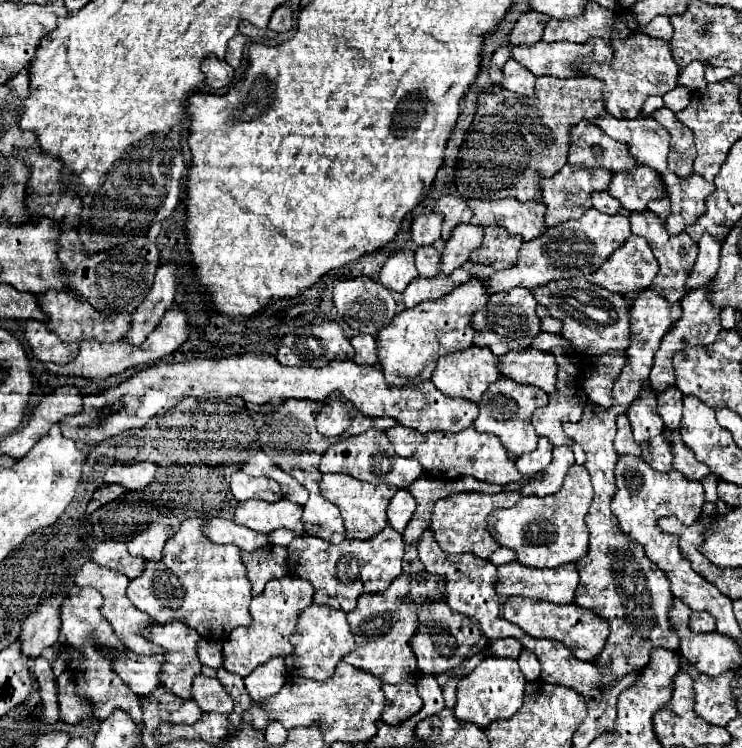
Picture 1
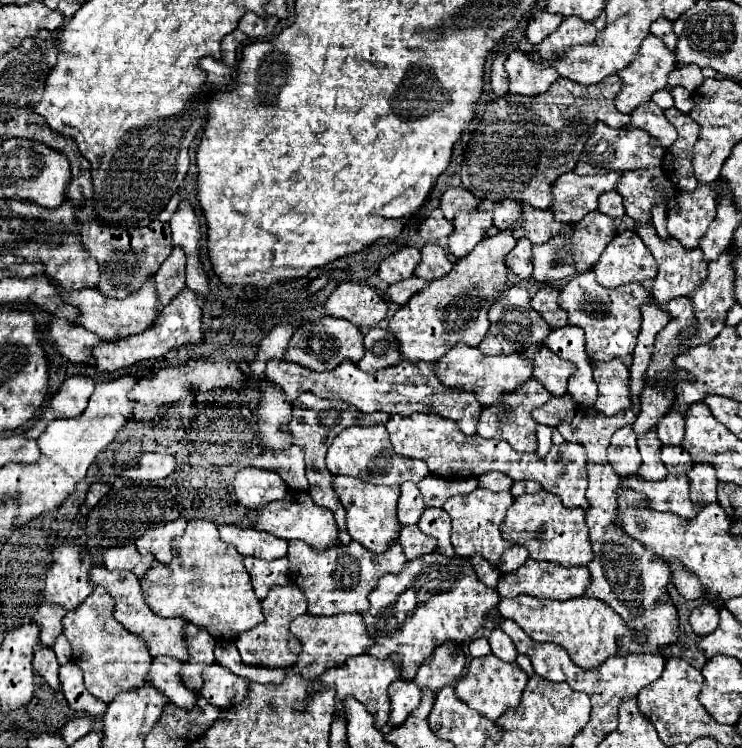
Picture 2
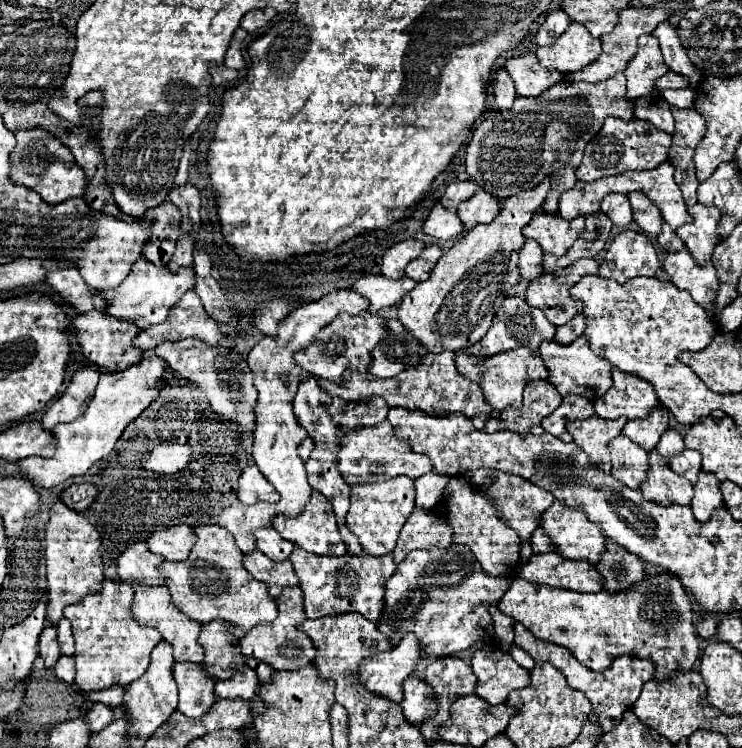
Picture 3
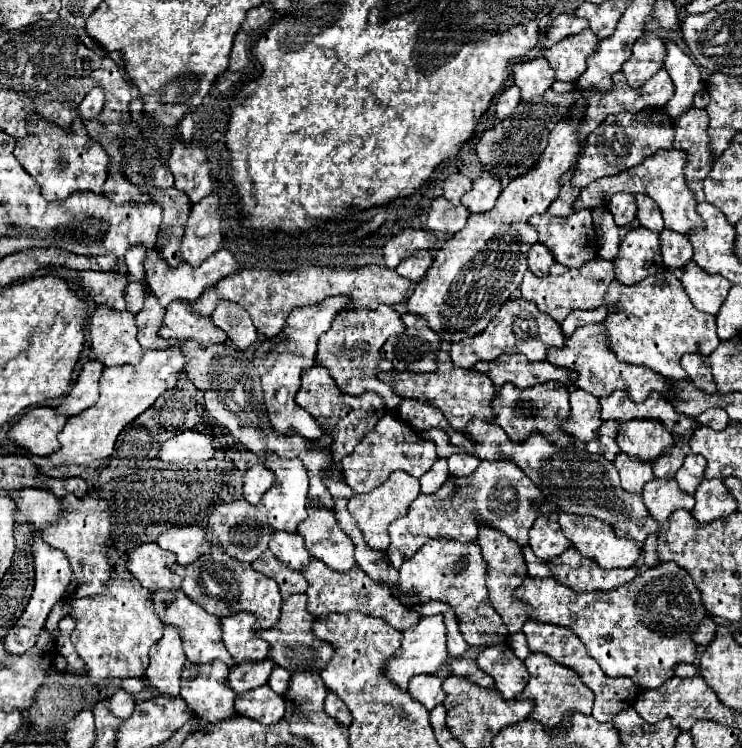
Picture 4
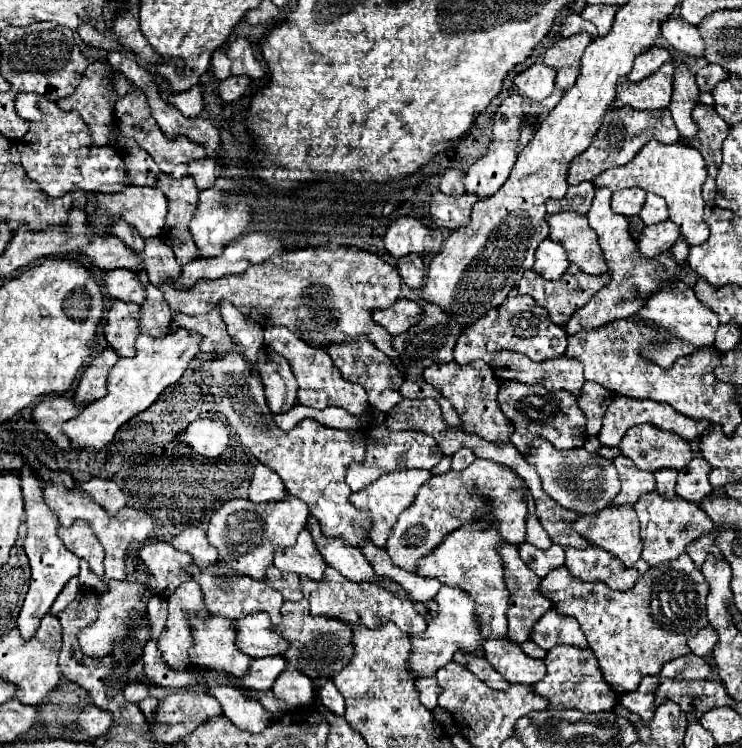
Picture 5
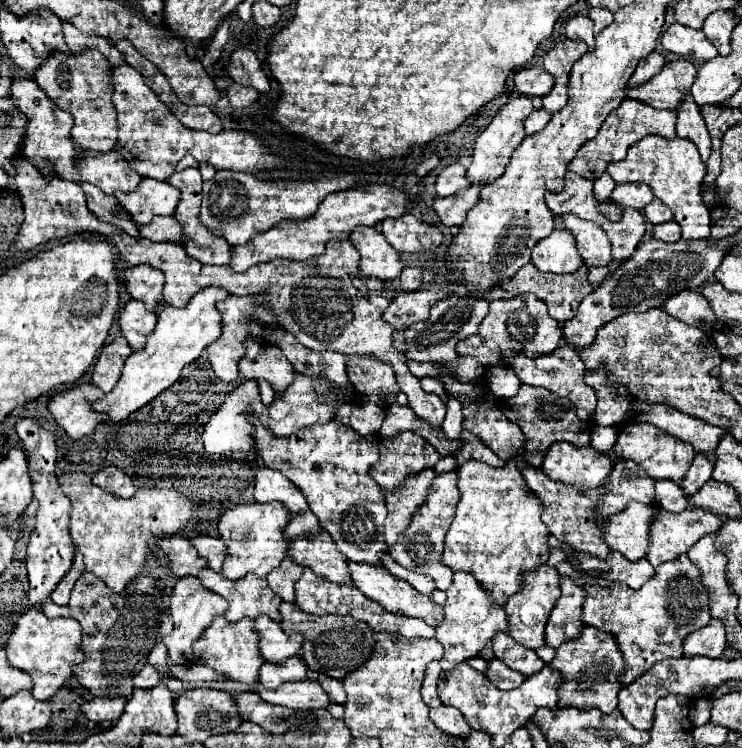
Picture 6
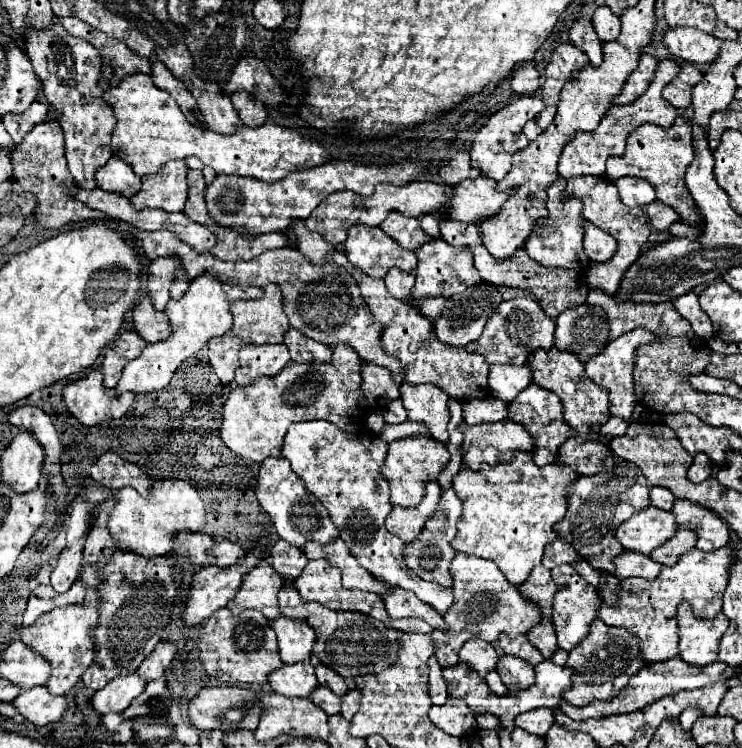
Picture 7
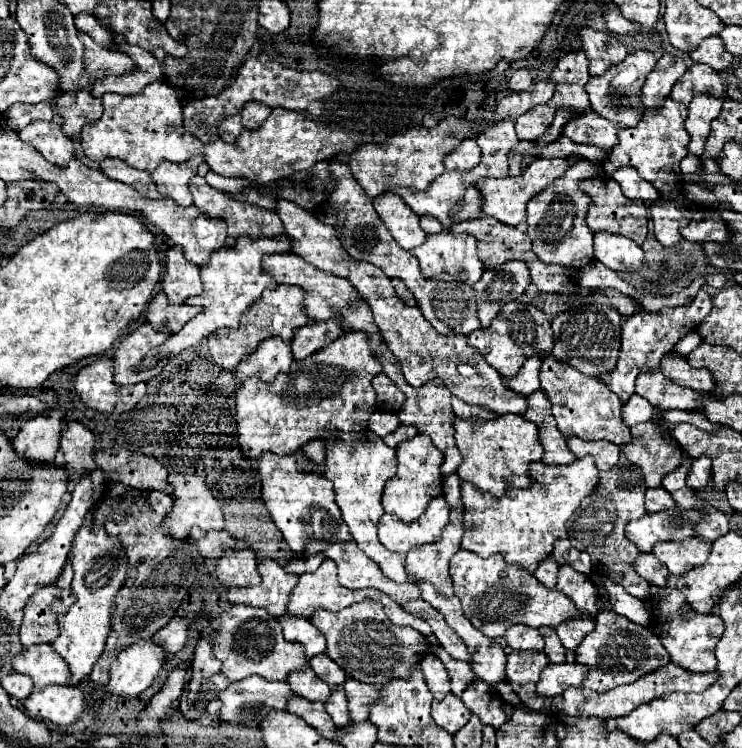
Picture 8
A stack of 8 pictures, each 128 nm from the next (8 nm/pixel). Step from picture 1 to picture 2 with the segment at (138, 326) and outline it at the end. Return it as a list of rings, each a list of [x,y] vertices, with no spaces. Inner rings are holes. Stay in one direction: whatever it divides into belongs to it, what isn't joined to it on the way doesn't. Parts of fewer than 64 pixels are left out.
[[[174,248],[172,254],[166,258],[166,262],[154,274],[156,294],[158,294],[158,300],[160,300],[160,310],[174,296],[178,296],[180,290],[186,286],[184,270],[186,270],[186,256],[184,256],[184,252],[180,248]]]

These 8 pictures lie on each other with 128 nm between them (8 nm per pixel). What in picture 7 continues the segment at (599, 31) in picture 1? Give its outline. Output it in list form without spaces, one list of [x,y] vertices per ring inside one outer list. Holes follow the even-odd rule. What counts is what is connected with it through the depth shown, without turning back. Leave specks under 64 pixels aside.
[[[560,44],[548,66],[546,66],[544,72],[544,78],[542,86],[558,86],[562,88],[564,82],[548,82],[546,79],[555,79],[555,80],[571,80],[572,72],[586,66],[588,64],[588,56],[584,56],[584,52],[572,44]]]

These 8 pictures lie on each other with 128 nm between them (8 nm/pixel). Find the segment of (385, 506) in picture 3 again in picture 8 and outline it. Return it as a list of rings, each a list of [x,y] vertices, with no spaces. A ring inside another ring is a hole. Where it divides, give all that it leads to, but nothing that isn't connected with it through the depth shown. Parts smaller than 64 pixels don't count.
[[[438,496],[436,500],[432,500],[432,504],[428,504],[428,512],[424,512],[420,520],[412,520],[412,524],[400,522],[398,516],[384,514],[380,518],[378,536],[388,550],[408,554],[416,546],[438,540],[446,524],[448,524],[448,504],[444,496]]]

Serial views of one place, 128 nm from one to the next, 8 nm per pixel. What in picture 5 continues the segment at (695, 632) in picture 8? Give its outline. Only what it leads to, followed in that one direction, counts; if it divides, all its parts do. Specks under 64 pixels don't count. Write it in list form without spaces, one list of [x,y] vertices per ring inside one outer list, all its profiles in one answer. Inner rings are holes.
[[[706,626],[706,628],[702,628],[702,630],[688,642],[688,646],[690,646],[690,650],[692,650],[694,654],[708,656],[708,654],[712,652],[716,640],[718,640],[716,630],[714,630],[712,626]]]

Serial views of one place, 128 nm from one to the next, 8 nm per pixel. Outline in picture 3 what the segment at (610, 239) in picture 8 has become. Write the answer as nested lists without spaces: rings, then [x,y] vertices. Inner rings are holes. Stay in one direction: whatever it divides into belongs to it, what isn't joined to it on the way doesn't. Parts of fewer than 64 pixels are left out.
[[[542,210],[534,212],[530,224],[522,230],[526,238],[536,240],[544,252],[562,256],[584,230],[584,216],[574,220],[564,220],[558,214],[546,214]]]

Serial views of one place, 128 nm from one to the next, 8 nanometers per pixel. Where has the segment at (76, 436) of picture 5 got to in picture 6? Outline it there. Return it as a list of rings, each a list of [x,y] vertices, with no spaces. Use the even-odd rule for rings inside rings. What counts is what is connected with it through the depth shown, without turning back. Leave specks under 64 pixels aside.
[[[204,288],[184,308],[174,308],[174,306],[162,308],[162,312],[158,314],[156,328],[146,338],[144,348],[138,352],[132,352],[126,358],[120,380],[116,382],[116,388],[92,404],[96,412],[102,412],[108,416],[106,424],[116,424],[128,418],[132,412],[146,406],[150,400],[154,400],[160,392],[170,388],[180,378],[182,368],[194,362],[200,356],[200,352],[220,336],[222,316],[216,310],[216,302],[228,296],[230,294],[222,288]]]

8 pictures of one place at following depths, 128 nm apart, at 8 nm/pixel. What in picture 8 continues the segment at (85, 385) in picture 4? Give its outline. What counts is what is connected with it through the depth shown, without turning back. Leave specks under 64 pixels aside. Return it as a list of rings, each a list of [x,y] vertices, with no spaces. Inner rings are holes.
[[[142,324],[132,334],[128,334],[120,342],[118,350],[112,356],[112,362],[114,362],[114,384],[118,384],[118,386],[130,386],[130,384],[148,382],[150,378],[154,378],[162,368],[154,368],[154,370],[146,370],[146,372],[134,372],[132,368],[152,348],[160,346],[168,336],[170,336],[168,330],[156,332],[150,324]]]

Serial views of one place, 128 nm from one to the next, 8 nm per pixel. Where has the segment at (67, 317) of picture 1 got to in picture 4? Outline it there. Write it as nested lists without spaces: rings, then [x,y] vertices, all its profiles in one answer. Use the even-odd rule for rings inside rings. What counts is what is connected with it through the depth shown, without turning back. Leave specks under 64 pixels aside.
[[[148,250],[148,260],[144,260],[144,272],[146,272],[144,284],[136,284],[136,280],[132,280],[132,276],[128,276],[128,288],[124,288],[124,300],[128,304],[126,310],[132,314],[138,314],[140,308],[144,308],[144,294],[146,292],[152,292],[158,298],[162,308],[166,308],[170,302],[174,302],[178,298],[196,300],[196,298],[200,298],[204,288],[210,288],[212,284],[216,284],[216,280],[226,278],[228,274],[234,274],[236,270],[238,270],[238,264],[228,250],[218,250],[216,254],[212,254],[208,260],[204,260],[196,268],[186,262],[180,262],[176,268],[168,268],[166,262],[154,250]]]

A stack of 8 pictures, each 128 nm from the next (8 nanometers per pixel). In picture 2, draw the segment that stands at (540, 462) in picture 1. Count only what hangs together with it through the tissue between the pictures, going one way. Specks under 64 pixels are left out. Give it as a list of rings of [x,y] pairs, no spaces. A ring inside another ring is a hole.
[[[540,424],[536,436],[538,436],[538,450],[536,450],[536,454],[538,454],[540,458],[544,458],[546,452],[550,450],[550,446],[552,446],[552,428]],[[492,471],[476,478],[478,487],[491,490],[493,492],[509,491],[513,480],[500,472]]]

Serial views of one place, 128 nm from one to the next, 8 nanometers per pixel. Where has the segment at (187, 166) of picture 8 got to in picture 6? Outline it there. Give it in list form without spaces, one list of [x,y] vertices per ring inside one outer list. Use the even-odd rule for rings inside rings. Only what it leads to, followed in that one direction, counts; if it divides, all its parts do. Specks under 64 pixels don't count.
[[[142,178],[134,192],[118,192],[118,202],[134,218],[136,224],[150,224],[154,216],[172,216],[180,200],[180,192],[166,182]]]

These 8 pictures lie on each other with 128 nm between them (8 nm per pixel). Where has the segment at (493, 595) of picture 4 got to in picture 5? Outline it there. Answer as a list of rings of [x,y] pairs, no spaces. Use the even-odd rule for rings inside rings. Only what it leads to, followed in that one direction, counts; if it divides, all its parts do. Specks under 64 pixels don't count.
[[[504,544],[498,548],[502,560],[504,560],[504,582],[506,588],[510,590],[510,608],[508,608],[508,640],[522,644],[526,640],[530,640],[530,630],[536,624],[536,620],[540,620],[540,616],[544,616],[544,612],[550,610],[552,602],[544,596],[540,596],[538,586],[540,586],[540,578],[524,564],[524,560],[520,560],[518,548],[514,544]]]

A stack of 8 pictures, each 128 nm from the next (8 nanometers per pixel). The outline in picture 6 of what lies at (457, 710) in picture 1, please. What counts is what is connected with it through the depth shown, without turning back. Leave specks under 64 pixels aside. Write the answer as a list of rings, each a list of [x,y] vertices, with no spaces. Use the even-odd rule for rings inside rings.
[[[496,632],[496,636],[492,638],[492,650],[498,660],[524,676],[538,674],[544,668],[544,662],[534,650],[516,644],[516,640],[512,640],[512,636],[506,632]]]

